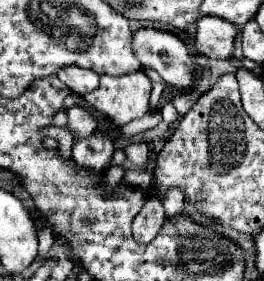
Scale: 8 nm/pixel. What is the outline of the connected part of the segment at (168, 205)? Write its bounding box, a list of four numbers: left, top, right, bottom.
[164,189,184,219]

